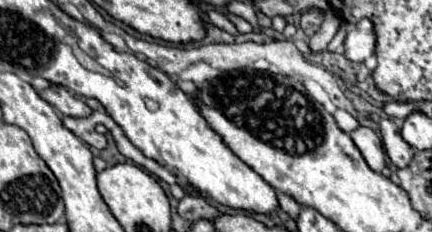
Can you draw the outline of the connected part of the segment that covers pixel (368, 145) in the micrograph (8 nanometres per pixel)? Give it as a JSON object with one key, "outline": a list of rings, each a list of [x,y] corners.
{"outline":[[[359,126],[349,136],[353,138],[355,146],[361,150],[369,168],[375,172],[381,172],[385,166],[385,148],[381,144],[381,138],[367,126]]]}

